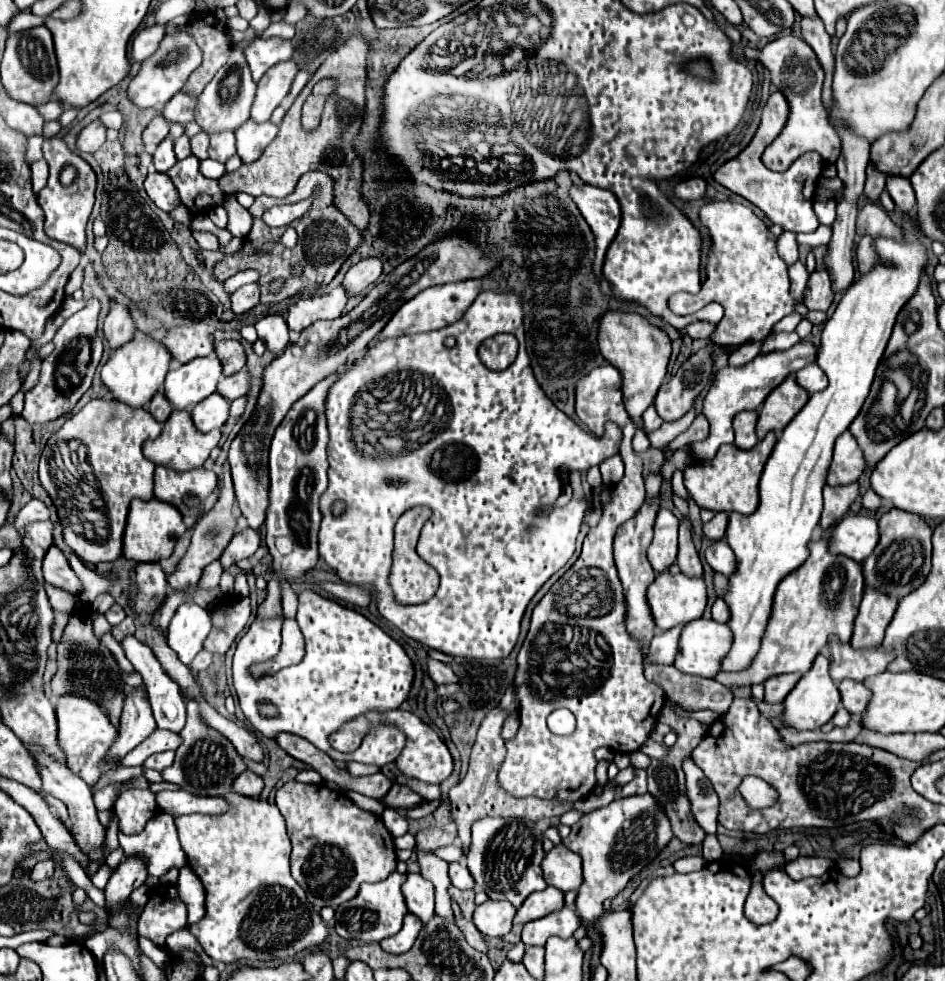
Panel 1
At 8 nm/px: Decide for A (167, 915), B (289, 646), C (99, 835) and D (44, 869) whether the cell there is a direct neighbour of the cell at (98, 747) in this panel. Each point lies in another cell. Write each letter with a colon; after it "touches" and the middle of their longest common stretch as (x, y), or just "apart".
A: apart
B: apart
C: touches (78, 776)
D: apart

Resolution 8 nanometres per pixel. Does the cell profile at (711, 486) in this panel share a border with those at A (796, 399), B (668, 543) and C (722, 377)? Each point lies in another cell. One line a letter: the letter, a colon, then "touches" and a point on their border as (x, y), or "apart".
A: touches (768, 432)
B: apart
C: touches (715, 453)

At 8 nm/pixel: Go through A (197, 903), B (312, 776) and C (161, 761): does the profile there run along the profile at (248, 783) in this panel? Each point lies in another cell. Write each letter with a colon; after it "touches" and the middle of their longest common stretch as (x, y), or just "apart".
A: apart
B: apart
C: apart

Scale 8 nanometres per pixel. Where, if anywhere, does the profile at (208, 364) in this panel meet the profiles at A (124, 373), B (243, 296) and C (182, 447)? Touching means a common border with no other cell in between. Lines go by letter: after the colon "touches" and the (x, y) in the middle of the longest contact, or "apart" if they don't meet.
A: touches (164, 379)
B: apart
C: touches (181, 409)

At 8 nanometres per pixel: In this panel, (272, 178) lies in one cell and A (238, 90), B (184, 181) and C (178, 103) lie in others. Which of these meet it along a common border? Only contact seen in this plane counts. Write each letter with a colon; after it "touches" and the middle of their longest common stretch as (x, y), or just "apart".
A: apart
B: touches (221, 187)
C: apart

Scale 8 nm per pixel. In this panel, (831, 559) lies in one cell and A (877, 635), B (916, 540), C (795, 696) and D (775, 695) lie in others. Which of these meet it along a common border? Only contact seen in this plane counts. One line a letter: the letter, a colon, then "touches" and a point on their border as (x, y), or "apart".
A: touches (857, 613)
B: touches (863, 574)
C: touches (812, 662)
D: touches (781, 673)

